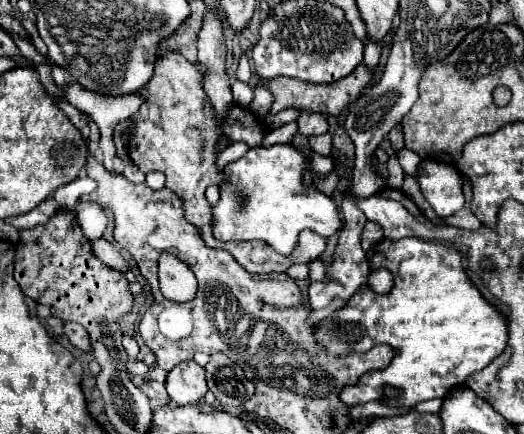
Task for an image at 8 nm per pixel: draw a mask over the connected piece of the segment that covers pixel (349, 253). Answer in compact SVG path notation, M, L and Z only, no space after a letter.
M344 197L342 201L342 213L344 213L344 227L342 227L342 233L338 237L338 245L330 257L330 263L326 267L326 277L322 281L316 281L316 283L310 283L308 287L308 307L312 311L316 309L322 309L326 307L332 299L340 297L340 299L348 299L356 289L360 289L362 285L368 283L368 263L366 263L366 255L360 247L360 233L366 225L366 217L364 213L354 205L354 201L350 197Z

